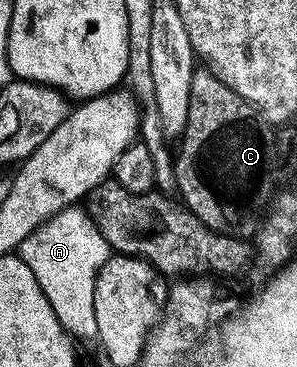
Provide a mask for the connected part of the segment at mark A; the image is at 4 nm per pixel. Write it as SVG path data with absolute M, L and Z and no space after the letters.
M68 207L62 213L53 215L26 237L19 245L17 256L27 264L59 322L72 338L94 338L97 334L95 284L109 256L109 246L90 213L79 207Z

